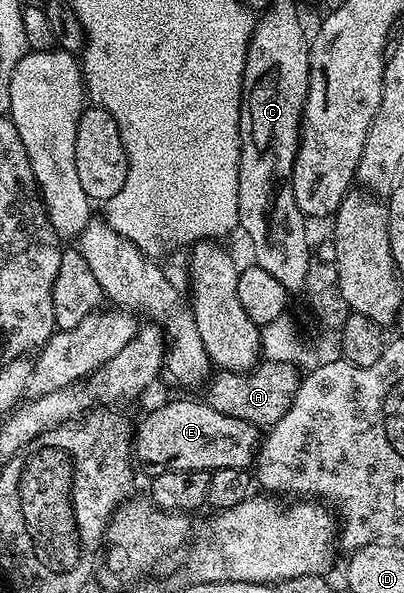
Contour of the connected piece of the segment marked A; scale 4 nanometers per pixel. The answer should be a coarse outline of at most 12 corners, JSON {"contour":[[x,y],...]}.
{"contour":[[293,363],[215,371],[205,403],[228,418],[273,426],[296,398]]}

